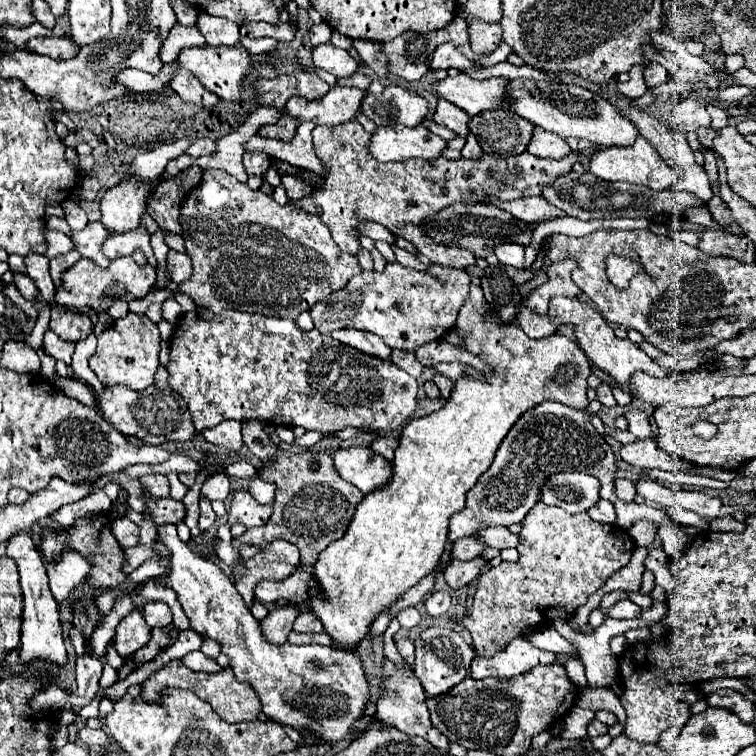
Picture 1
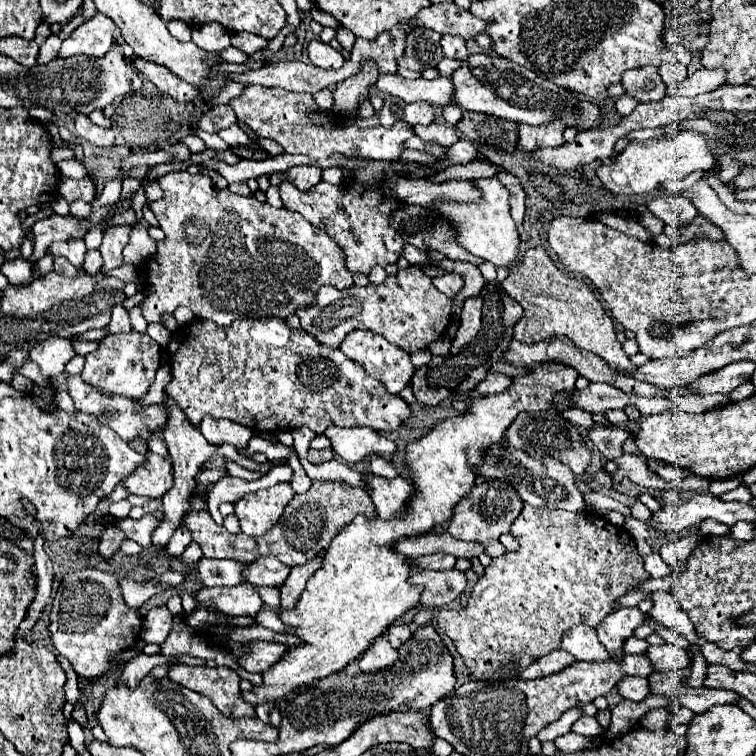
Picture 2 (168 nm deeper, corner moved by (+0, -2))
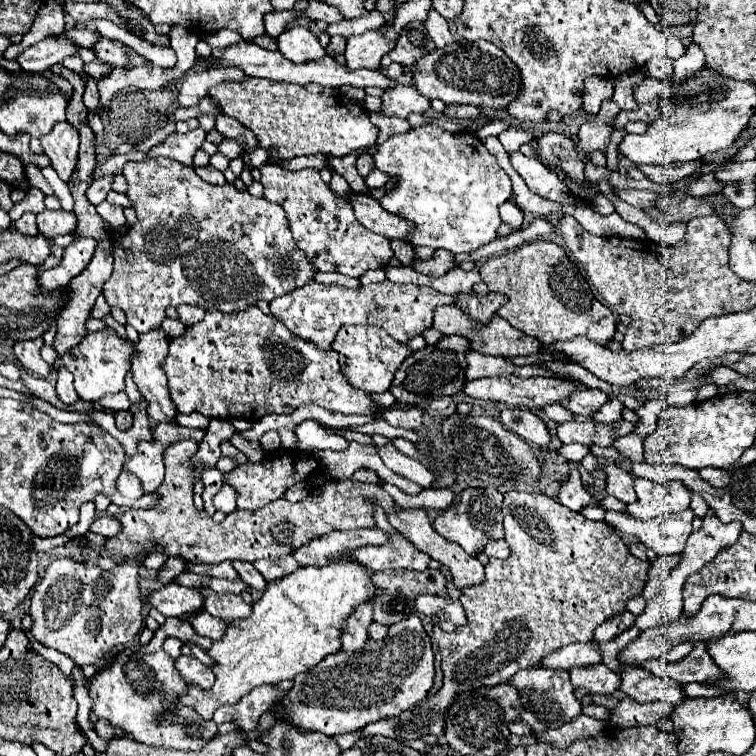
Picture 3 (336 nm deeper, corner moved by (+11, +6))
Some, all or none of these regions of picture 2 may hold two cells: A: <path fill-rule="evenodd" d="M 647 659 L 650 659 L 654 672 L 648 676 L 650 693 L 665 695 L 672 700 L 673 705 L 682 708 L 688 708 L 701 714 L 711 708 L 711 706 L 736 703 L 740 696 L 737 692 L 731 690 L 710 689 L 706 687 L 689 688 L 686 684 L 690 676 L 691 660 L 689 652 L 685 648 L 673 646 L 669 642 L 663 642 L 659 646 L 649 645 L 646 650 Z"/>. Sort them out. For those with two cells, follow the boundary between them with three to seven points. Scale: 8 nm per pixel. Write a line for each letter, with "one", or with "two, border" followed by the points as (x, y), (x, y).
A: two, border (690, 664), (684, 668), (654, 671)

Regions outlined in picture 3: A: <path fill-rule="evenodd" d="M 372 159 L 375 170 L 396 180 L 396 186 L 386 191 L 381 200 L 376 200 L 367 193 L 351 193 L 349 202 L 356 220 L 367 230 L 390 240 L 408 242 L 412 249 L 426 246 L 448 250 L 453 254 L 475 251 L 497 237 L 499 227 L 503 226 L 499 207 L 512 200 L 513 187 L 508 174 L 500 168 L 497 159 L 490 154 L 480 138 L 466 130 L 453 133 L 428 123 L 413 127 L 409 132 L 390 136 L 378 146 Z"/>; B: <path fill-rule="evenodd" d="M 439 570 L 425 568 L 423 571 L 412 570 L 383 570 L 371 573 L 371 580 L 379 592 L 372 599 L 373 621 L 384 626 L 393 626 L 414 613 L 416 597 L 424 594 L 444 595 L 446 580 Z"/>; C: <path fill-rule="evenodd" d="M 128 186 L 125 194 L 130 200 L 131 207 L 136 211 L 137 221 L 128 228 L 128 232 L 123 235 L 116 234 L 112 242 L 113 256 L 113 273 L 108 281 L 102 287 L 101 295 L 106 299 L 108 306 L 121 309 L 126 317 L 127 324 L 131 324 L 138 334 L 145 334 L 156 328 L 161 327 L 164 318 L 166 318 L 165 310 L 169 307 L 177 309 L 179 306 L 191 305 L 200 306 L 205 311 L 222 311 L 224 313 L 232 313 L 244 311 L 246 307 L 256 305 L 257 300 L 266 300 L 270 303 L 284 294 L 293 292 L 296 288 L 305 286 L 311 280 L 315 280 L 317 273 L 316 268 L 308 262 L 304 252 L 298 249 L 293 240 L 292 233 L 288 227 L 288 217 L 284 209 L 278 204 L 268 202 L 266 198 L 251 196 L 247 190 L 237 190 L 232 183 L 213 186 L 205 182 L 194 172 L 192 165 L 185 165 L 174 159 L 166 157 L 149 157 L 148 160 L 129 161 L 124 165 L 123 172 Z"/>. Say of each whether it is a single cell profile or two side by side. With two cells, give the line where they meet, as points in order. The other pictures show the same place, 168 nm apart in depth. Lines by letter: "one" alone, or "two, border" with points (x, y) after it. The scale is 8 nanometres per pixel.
A: two, border (379, 200), (383, 209), (403, 217), (412, 225), (405, 240)
B: one
C: one

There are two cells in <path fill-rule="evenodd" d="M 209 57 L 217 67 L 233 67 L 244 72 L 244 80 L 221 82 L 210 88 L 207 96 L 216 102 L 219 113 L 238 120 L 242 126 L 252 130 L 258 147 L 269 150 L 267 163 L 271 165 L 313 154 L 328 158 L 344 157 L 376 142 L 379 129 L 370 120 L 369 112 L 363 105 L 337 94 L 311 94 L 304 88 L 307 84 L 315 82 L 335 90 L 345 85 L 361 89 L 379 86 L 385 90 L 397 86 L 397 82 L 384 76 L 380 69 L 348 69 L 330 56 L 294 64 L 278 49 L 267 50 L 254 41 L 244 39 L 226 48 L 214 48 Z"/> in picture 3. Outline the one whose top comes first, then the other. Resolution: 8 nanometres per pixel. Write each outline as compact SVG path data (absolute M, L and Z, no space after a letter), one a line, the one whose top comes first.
M240 39L240 42L226 46L226 48L214 48L209 55L217 67L222 68L238 68L244 72L245 77L258 78L269 80L274 84L288 83L297 84L304 87L310 83L321 84L323 87L337 89L339 86L351 85L361 89L366 87L376 86L385 90L395 88L397 82L390 80L380 72L380 69L348 69L346 66L341 66L336 60L330 56L325 56L320 60L312 60L302 64L294 64L288 60L282 53L275 49L275 51L267 50L261 46L257 46L254 41L247 41Z
M245 77L240 81L227 81L213 86L207 92L207 96L216 102L219 113L234 118L252 130L258 140L258 147L269 150L267 163L278 165L279 162L292 160L299 156L322 155L328 158L344 157L351 152L375 144L379 129L369 118L369 112L363 105L351 102L340 95L328 96L311 94L306 88L297 84L272 83L269 80Z

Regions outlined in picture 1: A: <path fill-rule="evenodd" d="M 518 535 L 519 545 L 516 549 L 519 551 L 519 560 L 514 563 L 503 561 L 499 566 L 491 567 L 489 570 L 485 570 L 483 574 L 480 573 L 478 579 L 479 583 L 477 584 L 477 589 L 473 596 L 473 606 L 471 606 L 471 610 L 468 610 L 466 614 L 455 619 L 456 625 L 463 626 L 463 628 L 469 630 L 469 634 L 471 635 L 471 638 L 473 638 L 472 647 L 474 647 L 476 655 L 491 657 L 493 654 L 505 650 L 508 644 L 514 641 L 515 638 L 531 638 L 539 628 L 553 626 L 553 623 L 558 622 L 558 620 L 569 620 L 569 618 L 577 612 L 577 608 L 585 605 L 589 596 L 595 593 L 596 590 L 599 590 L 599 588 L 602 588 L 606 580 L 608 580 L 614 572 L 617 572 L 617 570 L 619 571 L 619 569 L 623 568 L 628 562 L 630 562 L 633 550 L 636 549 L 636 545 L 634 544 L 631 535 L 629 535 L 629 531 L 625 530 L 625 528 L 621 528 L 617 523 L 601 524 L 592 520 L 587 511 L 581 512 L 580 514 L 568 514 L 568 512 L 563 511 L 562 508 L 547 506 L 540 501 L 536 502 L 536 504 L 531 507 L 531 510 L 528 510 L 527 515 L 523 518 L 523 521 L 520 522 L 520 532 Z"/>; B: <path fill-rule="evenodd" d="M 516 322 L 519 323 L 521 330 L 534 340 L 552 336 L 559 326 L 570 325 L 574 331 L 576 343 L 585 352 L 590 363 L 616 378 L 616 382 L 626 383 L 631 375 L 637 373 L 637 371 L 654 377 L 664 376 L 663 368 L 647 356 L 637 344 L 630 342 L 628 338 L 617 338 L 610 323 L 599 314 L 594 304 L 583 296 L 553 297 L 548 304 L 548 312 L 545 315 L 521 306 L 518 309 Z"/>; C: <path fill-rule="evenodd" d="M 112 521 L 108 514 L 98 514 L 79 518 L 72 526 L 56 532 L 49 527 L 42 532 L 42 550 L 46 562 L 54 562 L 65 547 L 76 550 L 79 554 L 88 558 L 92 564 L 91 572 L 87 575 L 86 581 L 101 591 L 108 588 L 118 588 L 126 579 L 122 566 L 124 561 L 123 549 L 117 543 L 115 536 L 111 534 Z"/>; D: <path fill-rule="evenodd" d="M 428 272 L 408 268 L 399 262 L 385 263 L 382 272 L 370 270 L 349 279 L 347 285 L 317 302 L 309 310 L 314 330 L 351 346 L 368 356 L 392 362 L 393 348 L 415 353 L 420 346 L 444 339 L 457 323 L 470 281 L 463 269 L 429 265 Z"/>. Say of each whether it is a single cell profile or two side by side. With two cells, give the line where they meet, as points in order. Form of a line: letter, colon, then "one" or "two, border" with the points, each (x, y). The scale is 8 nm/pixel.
A: one
B: one
C: one
D: two, border (329, 333), (342, 327), (354, 327), (356, 329), (373, 331), (392, 348)

